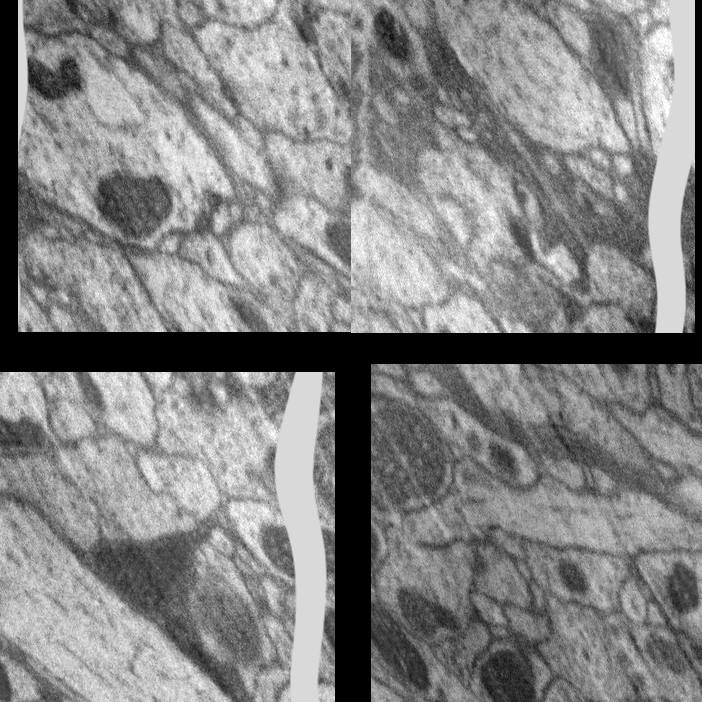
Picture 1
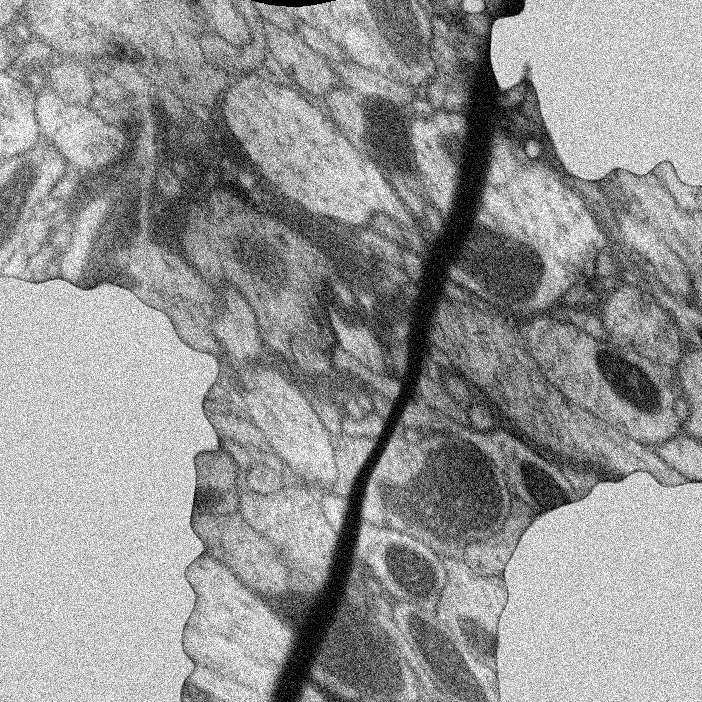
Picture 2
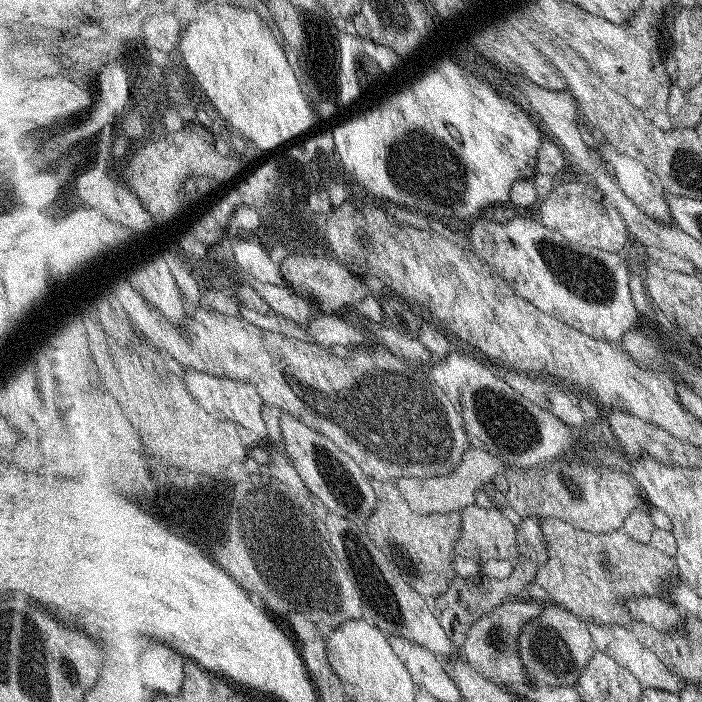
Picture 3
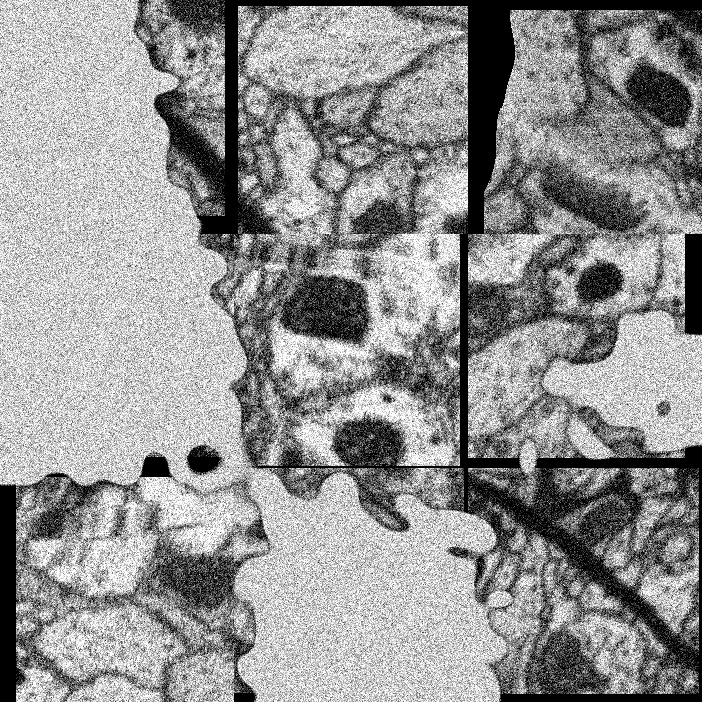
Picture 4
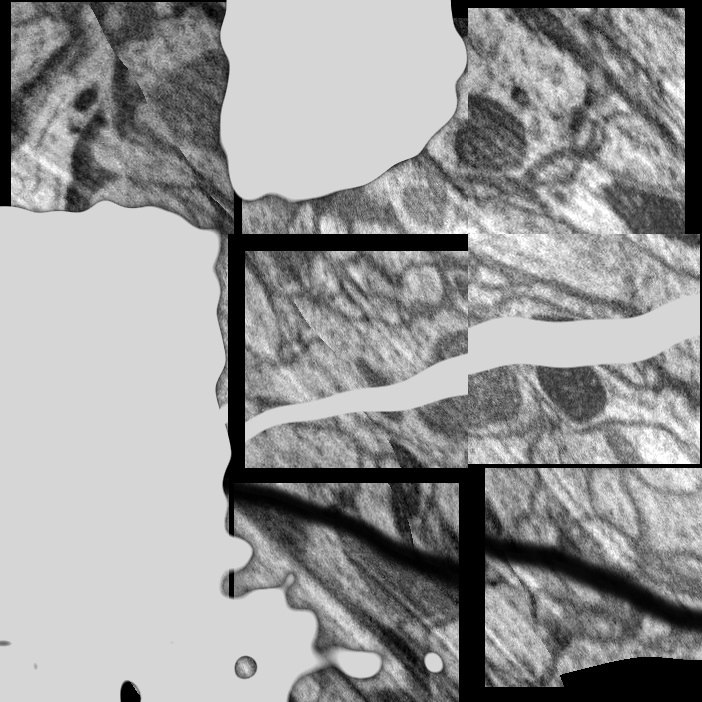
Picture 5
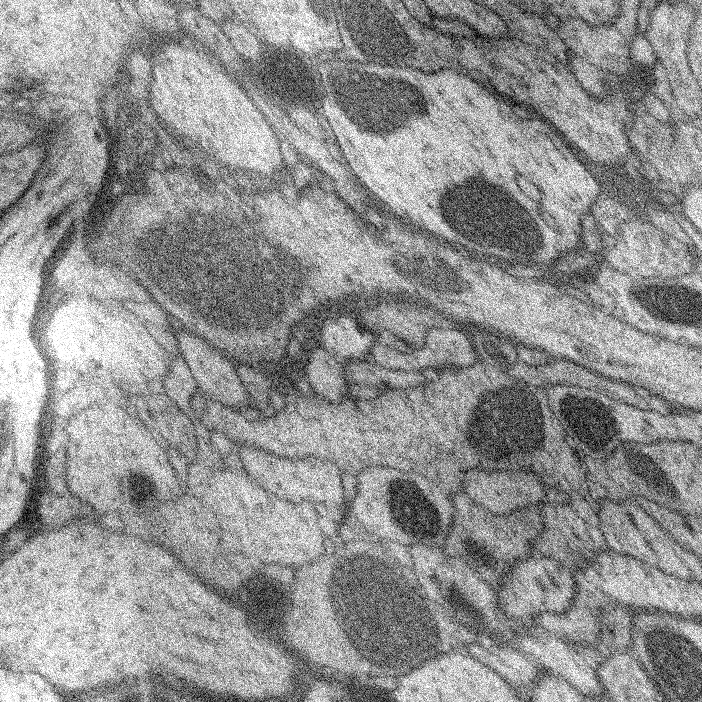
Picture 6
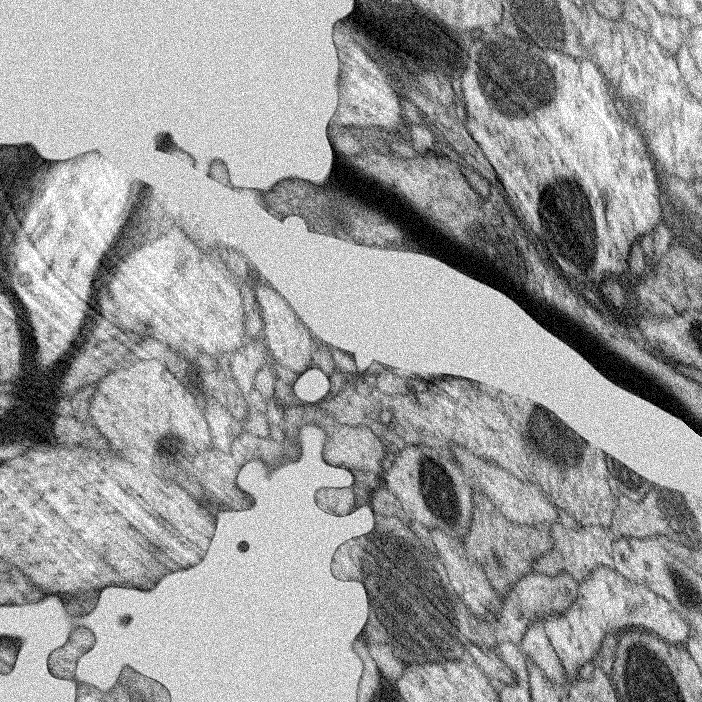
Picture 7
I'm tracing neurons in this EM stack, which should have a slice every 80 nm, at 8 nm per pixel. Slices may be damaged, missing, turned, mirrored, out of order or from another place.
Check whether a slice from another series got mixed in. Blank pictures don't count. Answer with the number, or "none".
4

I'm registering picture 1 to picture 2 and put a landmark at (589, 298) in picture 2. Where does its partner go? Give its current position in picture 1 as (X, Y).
(210, 237)

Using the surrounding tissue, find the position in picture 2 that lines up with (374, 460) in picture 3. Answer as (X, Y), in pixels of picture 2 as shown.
(445, 541)

